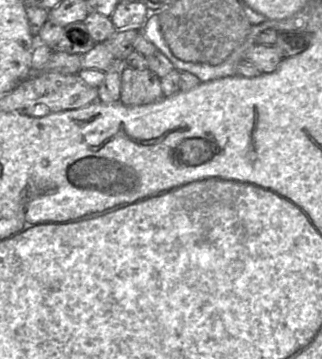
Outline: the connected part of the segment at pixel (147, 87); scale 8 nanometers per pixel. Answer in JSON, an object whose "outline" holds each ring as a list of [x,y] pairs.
{"outline":[[[123,66],[120,76],[120,102],[124,105],[145,105],[164,97],[160,77],[149,69],[139,70]]]}

